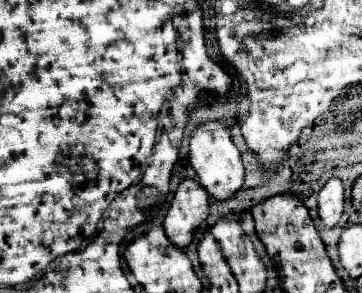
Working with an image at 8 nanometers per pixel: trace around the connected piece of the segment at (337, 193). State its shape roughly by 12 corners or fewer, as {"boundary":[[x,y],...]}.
{"boundary":[[338,177],[318,195],[318,215],[336,227],[344,211],[344,187]]}

